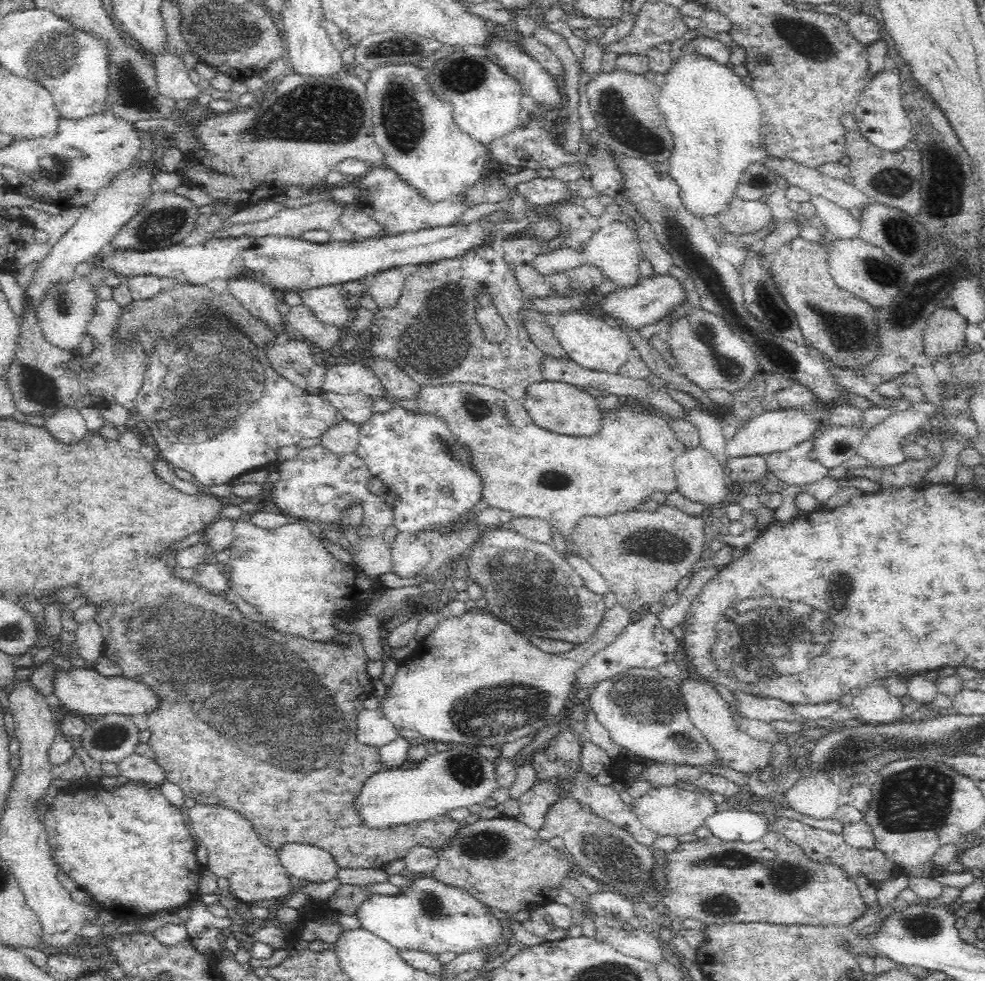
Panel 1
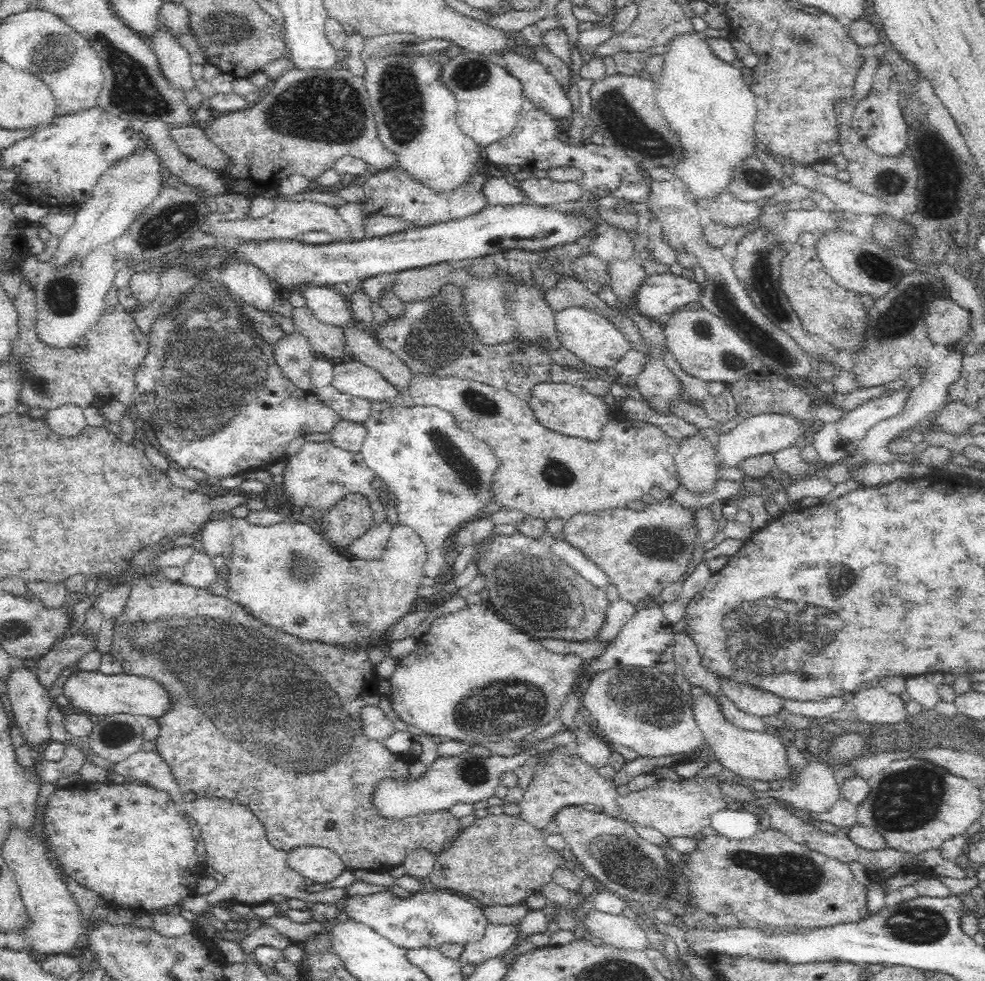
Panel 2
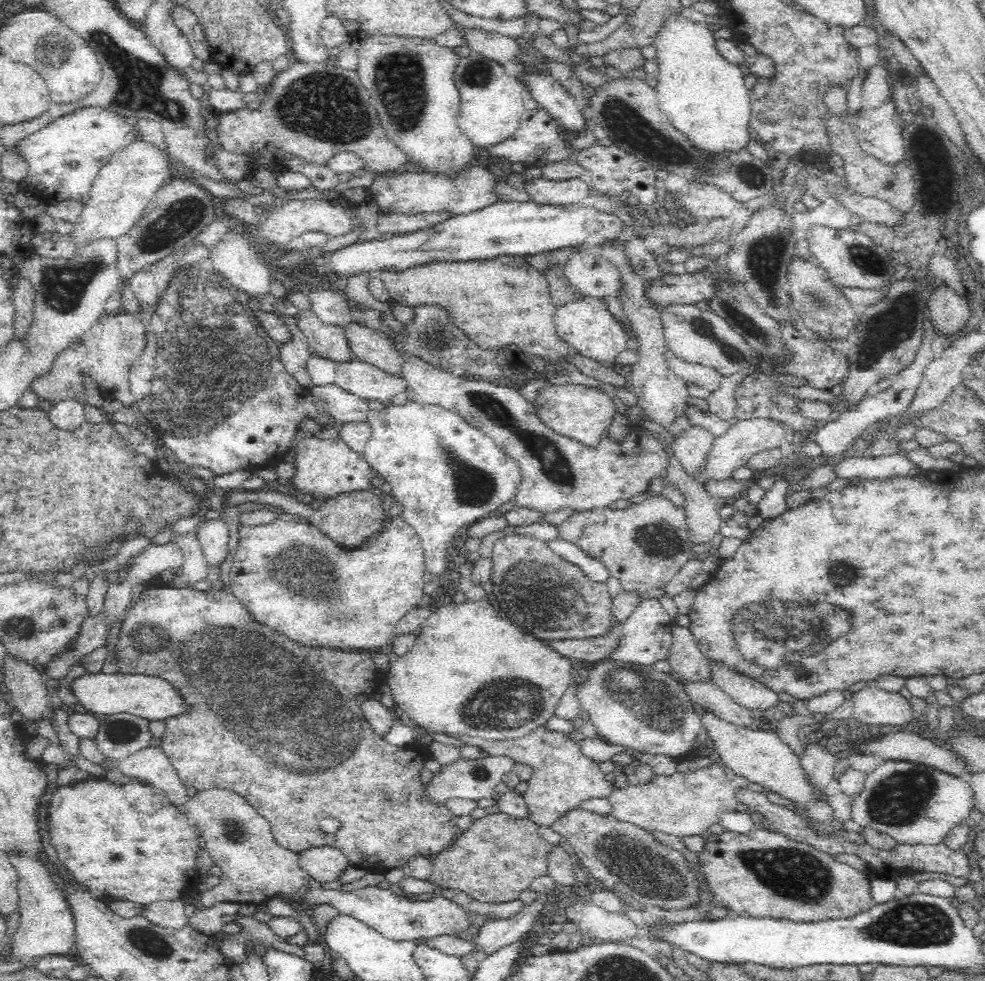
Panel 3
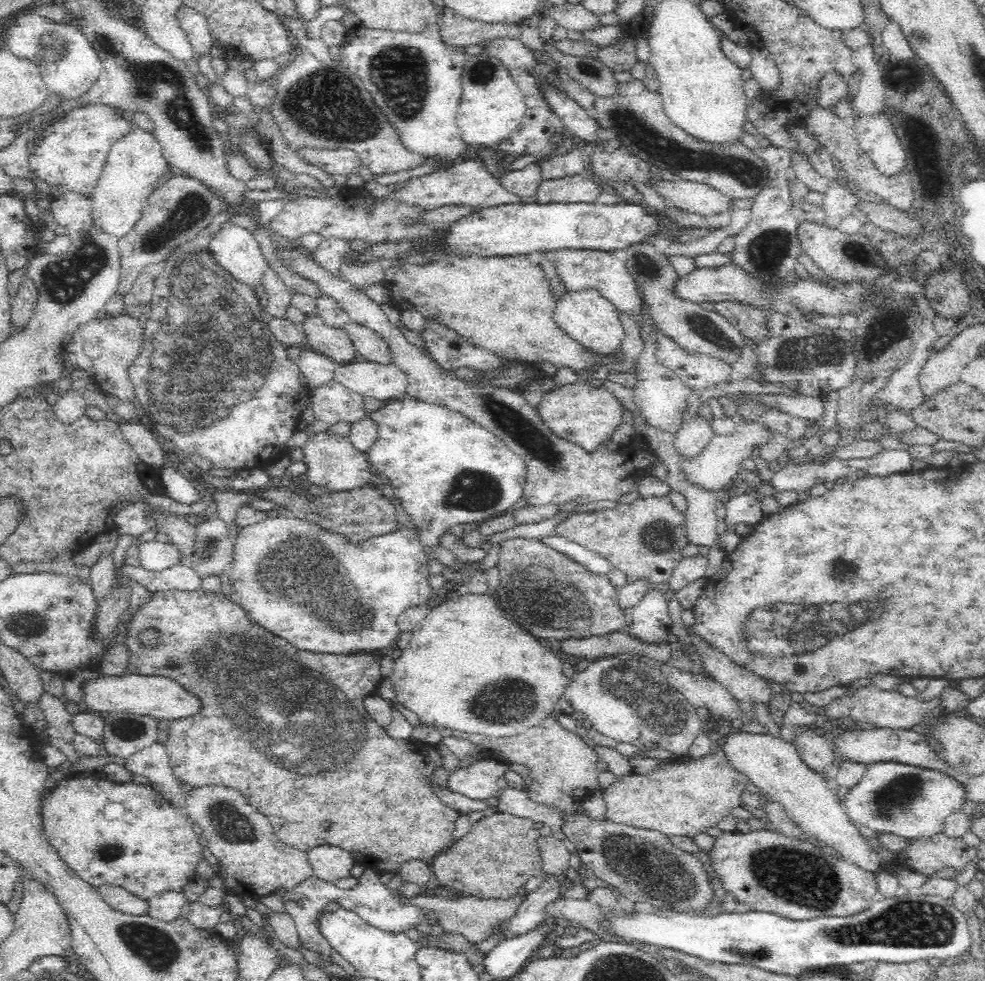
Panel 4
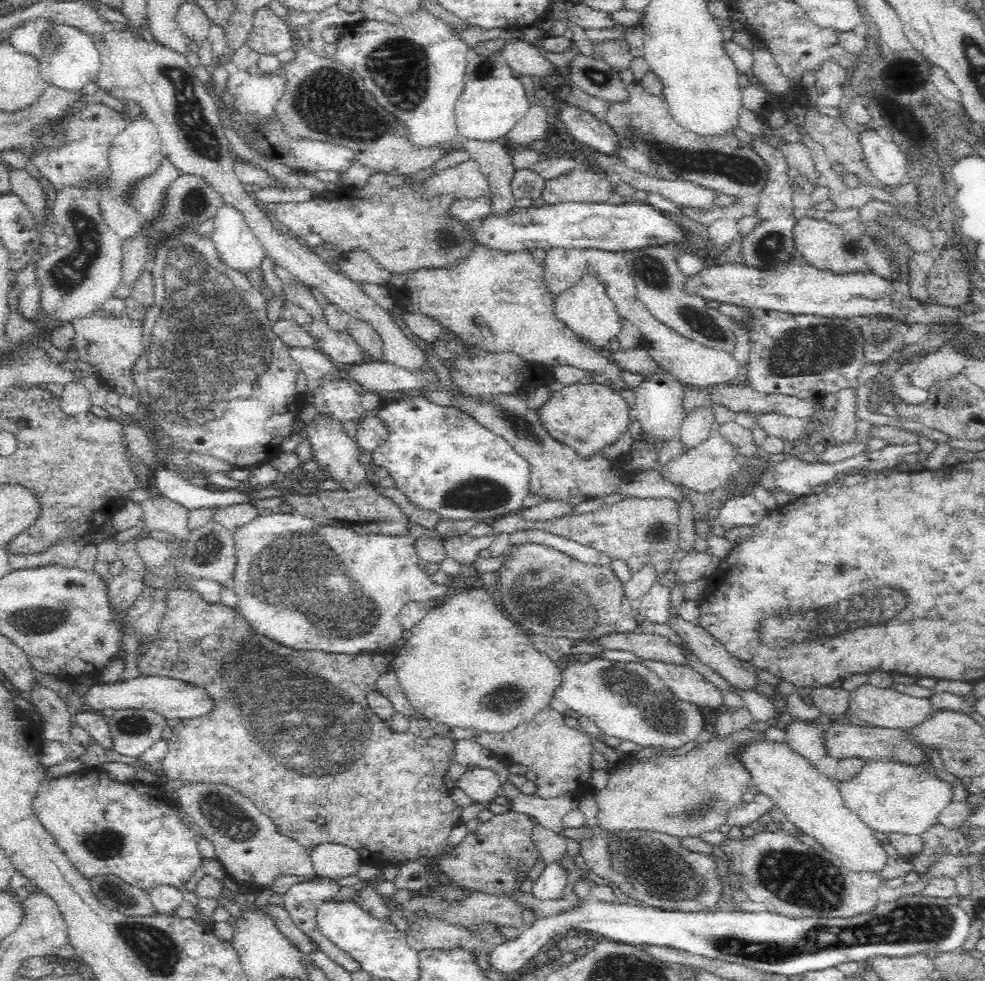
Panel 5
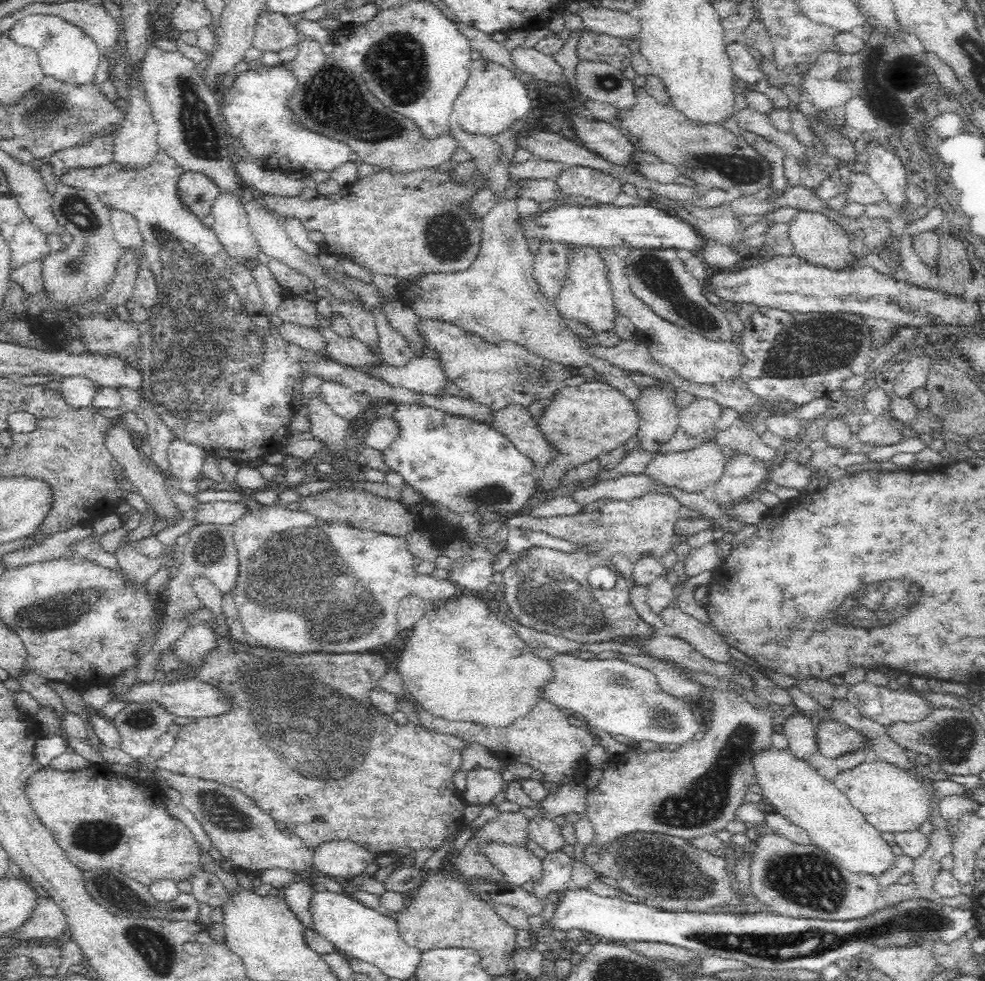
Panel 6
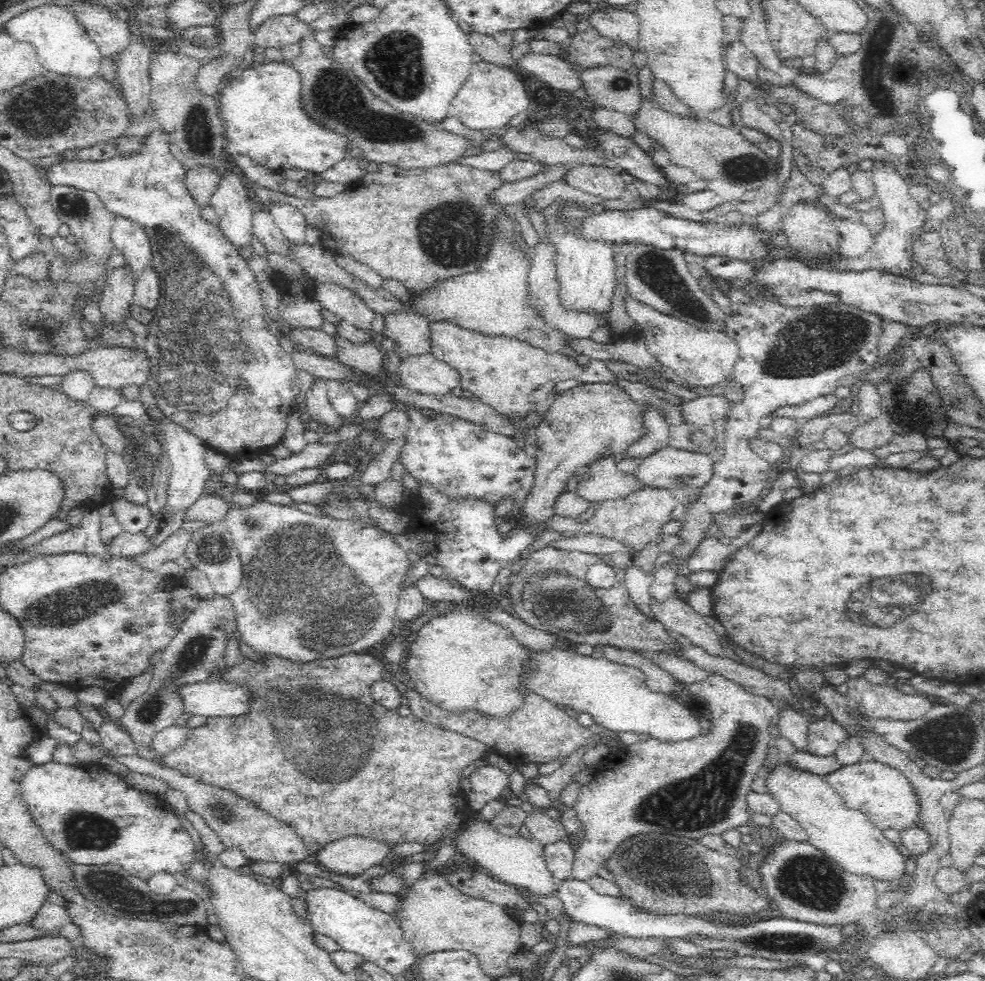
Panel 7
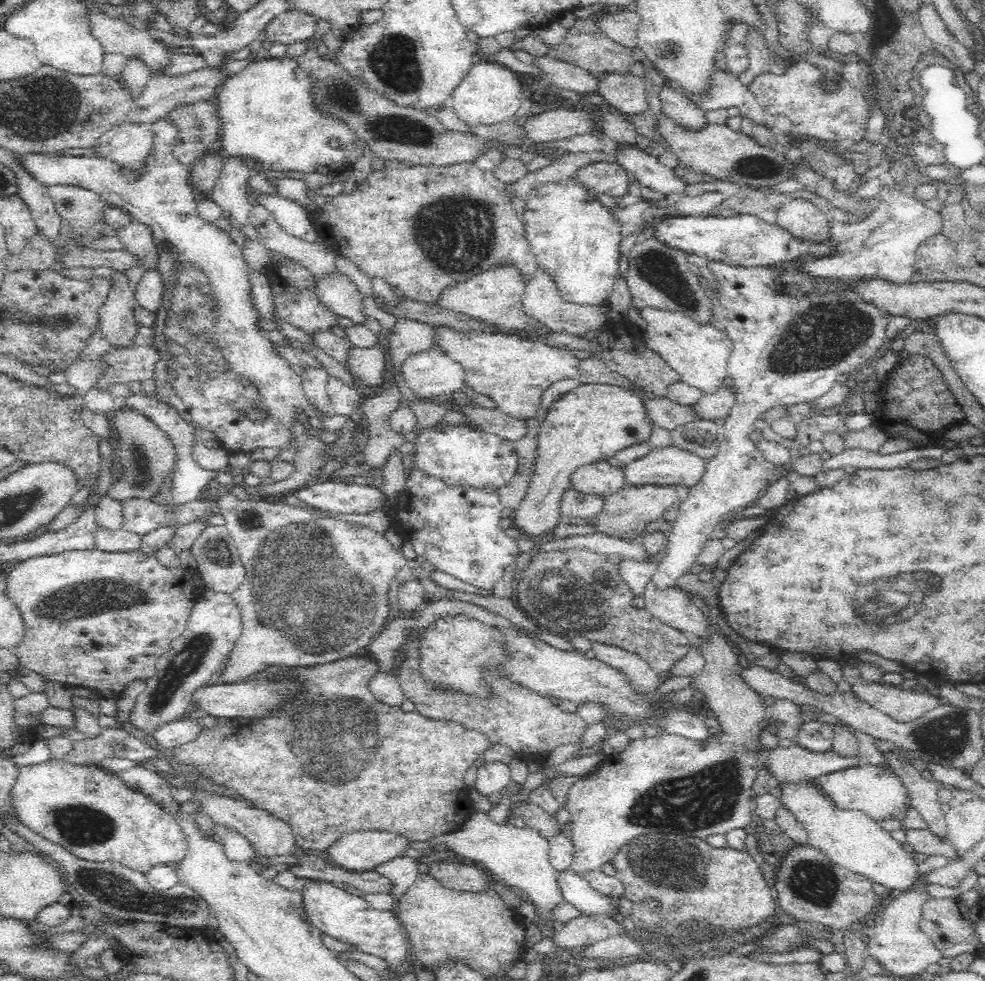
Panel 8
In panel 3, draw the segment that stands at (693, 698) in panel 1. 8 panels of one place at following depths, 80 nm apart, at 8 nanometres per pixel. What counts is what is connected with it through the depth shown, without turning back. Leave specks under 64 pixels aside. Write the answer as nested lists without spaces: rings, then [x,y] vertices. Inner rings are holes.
[[[707,712],[701,717],[708,738],[714,742],[715,754],[731,771],[744,777],[752,784],[760,784],[765,792],[774,792],[794,806],[798,815],[803,816],[805,824],[816,836],[837,838],[846,832],[844,822],[838,819],[836,811],[824,793],[804,774],[800,758],[772,730],[771,726],[760,724],[758,727],[740,727]]]

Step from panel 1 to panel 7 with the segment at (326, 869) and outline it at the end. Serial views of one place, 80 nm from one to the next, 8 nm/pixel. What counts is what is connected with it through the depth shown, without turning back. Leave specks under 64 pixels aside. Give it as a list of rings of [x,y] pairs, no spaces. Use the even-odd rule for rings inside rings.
[[[350,835],[326,844],[313,860],[336,874],[356,876],[378,866],[394,850],[378,837]]]

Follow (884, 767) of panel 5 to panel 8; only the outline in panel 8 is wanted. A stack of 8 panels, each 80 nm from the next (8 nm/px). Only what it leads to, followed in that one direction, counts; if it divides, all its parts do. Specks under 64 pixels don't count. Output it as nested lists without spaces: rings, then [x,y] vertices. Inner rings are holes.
[[[866,765],[859,768],[848,768],[844,771],[836,771],[827,775],[809,779],[811,784],[826,800],[829,800],[840,810],[859,810],[868,818],[879,821],[891,816],[898,820],[904,820],[906,808],[910,803],[910,796],[901,779],[891,770],[884,770],[879,766]]]

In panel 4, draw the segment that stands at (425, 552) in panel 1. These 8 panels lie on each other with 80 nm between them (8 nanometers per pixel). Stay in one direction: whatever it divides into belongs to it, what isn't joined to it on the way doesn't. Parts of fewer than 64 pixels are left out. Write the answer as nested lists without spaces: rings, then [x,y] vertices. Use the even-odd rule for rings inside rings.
[[[278,514],[274,518],[264,517],[260,522],[241,528],[237,539],[234,540],[233,561],[228,573],[234,591],[231,599],[236,605],[240,605],[250,623],[256,624],[256,627],[262,628],[268,633],[272,633],[278,639],[287,641],[297,650],[339,655],[378,651],[387,648],[392,642],[397,640],[398,635],[401,633],[397,626],[397,620],[406,608],[426,605],[432,596],[439,592],[439,590],[430,588],[429,574],[425,571],[427,560],[421,546],[422,543],[420,542],[419,535],[402,524],[398,526],[396,532],[370,537],[363,541],[353,541],[348,539],[347,536],[342,535],[342,533],[322,528],[316,523],[296,516],[286,517],[286,515]]]

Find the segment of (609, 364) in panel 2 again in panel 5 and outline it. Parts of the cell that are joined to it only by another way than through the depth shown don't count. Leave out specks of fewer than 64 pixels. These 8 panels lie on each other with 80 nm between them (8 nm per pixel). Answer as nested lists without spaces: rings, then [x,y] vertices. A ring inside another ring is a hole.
[[[590,268],[584,270],[580,280],[570,285],[564,292],[561,292],[553,299],[556,317],[568,325],[572,331],[580,336],[590,346],[600,350],[606,350],[612,338],[616,338],[620,328],[620,317],[615,309],[603,280],[597,276],[597,272]]]

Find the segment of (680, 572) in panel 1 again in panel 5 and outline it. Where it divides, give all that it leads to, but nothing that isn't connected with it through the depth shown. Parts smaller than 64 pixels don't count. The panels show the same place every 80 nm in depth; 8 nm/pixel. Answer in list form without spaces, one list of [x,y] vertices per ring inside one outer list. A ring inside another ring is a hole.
[[[627,498],[603,505],[594,512],[564,515],[550,520],[530,521],[520,512],[495,518],[490,522],[495,534],[502,532],[517,534],[523,530],[543,530],[554,536],[562,536],[606,553],[611,560],[626,562],[630,572],[639,569],[644,563],[656,567],[659,575],[673,570],[674,554],[679,550],[677,500],[671,498]]]

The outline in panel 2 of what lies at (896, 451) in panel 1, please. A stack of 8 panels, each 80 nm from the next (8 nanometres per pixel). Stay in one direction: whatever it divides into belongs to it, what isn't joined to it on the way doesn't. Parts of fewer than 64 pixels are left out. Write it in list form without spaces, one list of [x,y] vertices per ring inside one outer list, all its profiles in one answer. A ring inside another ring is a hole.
[[[950,348],[942,362],[928,365],[923,381],[911,390],[904,408],[896,416],[874,424],[859,442],[857,452],[863,454],[868,461],[876,463],[900,459],[902,456],[893,454],[888,449],[890,442],[901,436],[905,437],[911,429],[924,426],[930,416],[935,414],[943,406],[946,398],[948,398],[948,394],[950,394],[950,386],[960,376],[960,368],[964,366],[962,360],[964,360],[964,353],[955,352]]]

